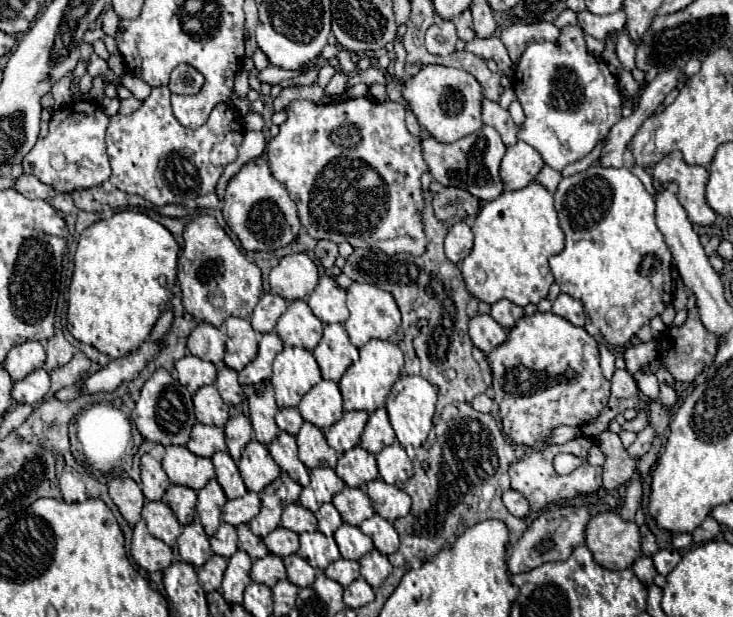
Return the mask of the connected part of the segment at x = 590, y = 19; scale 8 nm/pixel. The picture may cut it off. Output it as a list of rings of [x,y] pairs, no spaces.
[[[623,10],[617,12],[617,14],[607,14],[607,16],[595,16],[591,12],[581,12],[579,14],[579,22],[581,22],[581,28],[597,38],[597,40],[607,40],[611,34],[619,32],[623,26],[625,26],[625,14]]]

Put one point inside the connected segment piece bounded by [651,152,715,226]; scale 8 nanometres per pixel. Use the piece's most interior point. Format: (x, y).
(690, 180)

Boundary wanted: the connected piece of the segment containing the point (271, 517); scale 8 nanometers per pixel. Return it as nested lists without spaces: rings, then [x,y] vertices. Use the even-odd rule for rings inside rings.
[[[281,472],[281,476],[261,492],[261,512],[249,522],[253,534],[263,538],[271,530],[275,530],[281,522],[283,508],[291,502],[297,502],[299,494],[301,486],[287,472]]]

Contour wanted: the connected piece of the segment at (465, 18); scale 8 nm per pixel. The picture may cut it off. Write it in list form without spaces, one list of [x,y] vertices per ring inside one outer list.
[[[465,10],[461,16],[457,16],[455,20],[455,26],[457,26],[457,36],[463,40],[463,42],[471,42],[475,38],[475,30],[473,30],[473,22],[471,22],[471,16],[469,16],[469,10]]]

